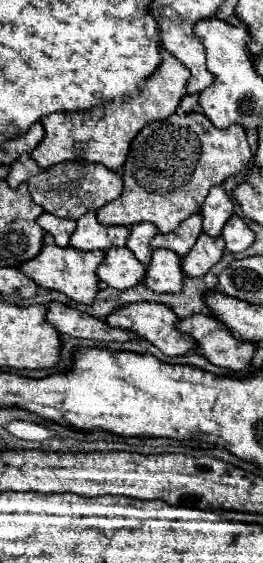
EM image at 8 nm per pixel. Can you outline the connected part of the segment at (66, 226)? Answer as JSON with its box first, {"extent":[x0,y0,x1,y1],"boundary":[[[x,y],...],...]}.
{"extent":[36,212,76,248],"boundary":[[[44,212],[36,222],[42,226],[42,230],[50,232],[54,236],[56,244],[62,246],[62,248],[66,248],[70,244],[70,236],[76,230],[76,222],[74,220],[58,218],[58,216],[52,216],[48,212]]]}

